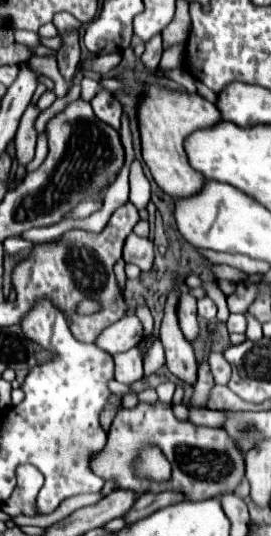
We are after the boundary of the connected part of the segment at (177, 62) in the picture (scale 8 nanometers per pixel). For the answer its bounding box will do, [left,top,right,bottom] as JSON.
[161,45,183,69]

